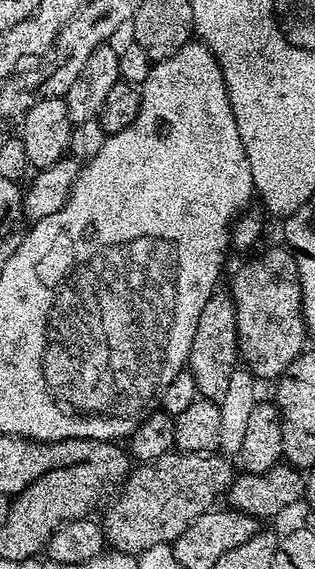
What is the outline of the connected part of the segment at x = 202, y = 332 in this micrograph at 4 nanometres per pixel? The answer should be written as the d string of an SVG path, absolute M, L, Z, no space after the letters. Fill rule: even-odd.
M215 291L200 311L196 335L192 335L188 372L196 379L199 398L219 403L228 391L229 379L240 361L240 338L234 299L226 291Z

